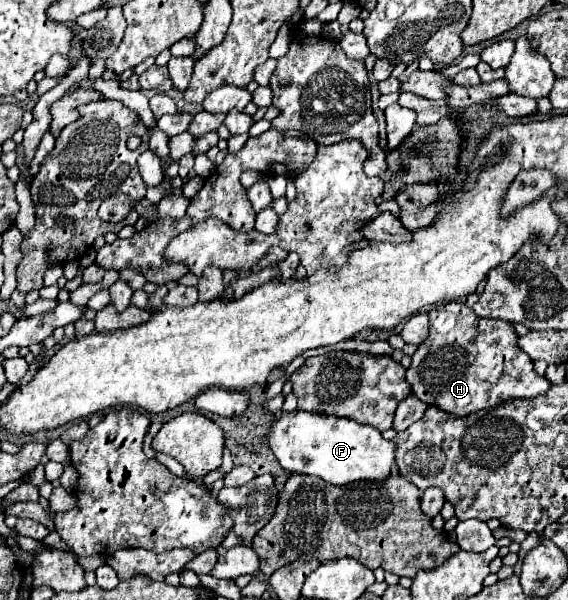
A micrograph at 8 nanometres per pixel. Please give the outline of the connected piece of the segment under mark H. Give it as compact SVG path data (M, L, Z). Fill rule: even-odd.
M451 301L439 307L433 307L429 311L429 337L417 347L417 353L413 355L413 363L407 369L407 381L413 389L413 393L427 405L437 405L439 409L465 417L471 413L477 413L481 409L491 409L503 401L509 399L529 399L543 395L551 383L537 375L533 369L533 361L527 353L523 353L517 347L517 333L507 321L495 321L495 319L481 319L473 313L471 307L467 307L461 301Z

